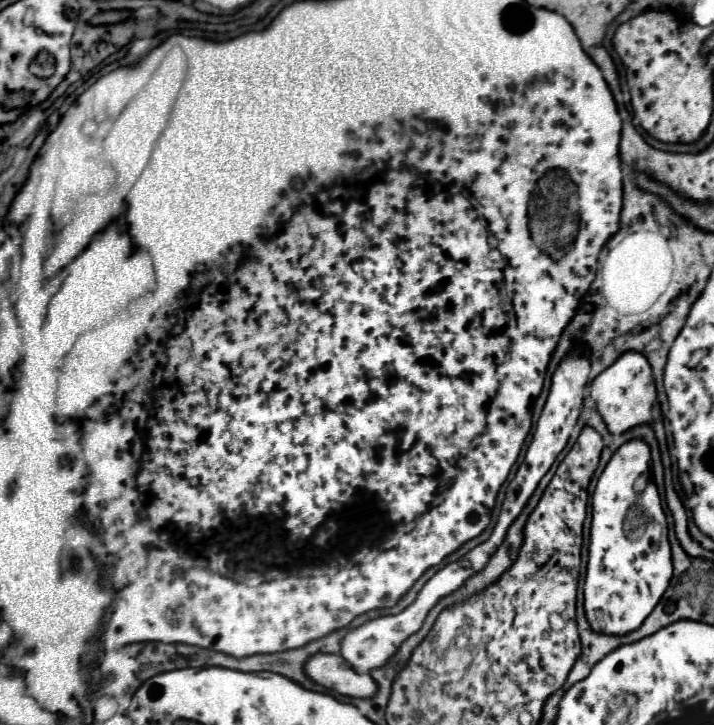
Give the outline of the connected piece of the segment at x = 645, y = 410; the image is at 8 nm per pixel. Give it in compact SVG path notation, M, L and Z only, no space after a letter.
M627 351L613 365L609 365L603 373L599 373L591 383L591 395L597 401L597 409L613 435L627 431L639 423L653 423L653 405L657 403L655 379L649 367L649 361L643 353Z

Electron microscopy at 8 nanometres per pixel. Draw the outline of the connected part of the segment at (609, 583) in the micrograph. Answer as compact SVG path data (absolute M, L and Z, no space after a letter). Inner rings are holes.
M643 439L623 443L603 469L593 493L593 521L589 539L584 610L593 631L625 635L635 631L663 597L673 576L667 521L657 487L649 481L643 493L633 489L635 481L649 471L651 451ZM633 517L649 519L635 525Z

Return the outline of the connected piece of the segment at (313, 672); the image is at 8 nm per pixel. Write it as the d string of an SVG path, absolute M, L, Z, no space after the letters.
M311 655L305 663L305 673L311 681L325 689L337 689L349 697L373 697L377 683L367 673L357 673L341 655Z

